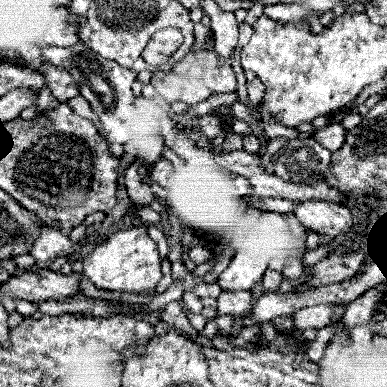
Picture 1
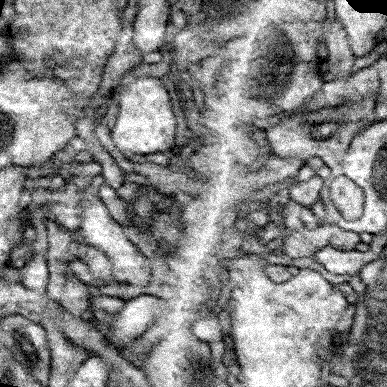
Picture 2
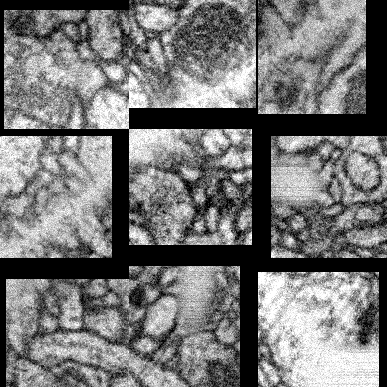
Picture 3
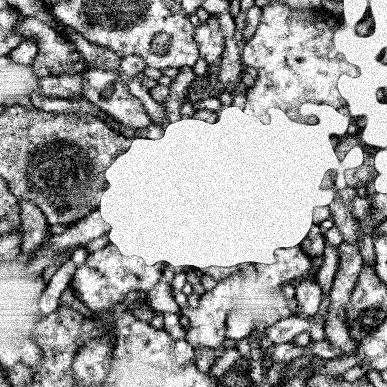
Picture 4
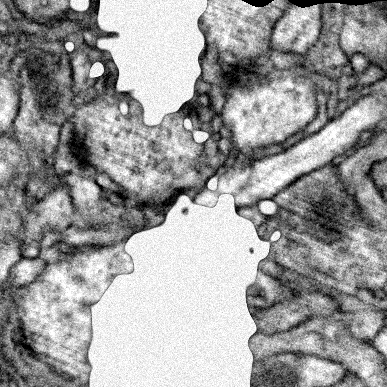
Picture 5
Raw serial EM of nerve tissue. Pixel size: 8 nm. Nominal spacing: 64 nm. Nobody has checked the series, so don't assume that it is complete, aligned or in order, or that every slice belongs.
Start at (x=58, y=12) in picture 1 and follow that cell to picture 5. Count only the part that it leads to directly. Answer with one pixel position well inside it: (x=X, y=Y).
(x=364, y=324)

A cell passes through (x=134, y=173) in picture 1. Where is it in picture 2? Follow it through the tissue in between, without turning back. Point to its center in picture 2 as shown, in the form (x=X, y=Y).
(x=206, y=159)

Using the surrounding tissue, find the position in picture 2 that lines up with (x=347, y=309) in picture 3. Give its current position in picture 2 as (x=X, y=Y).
(x=320, y=325)

